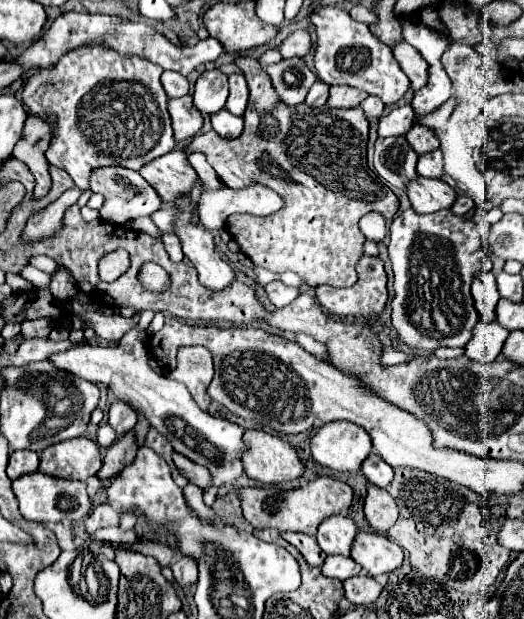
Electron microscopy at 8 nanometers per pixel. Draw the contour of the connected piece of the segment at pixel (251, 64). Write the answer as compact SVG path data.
M238 57L238 59L236 59L236 65L242 69L242 73L244 73L244 77L246 77L246 81L248 81L248 89L250 89L250 101L248 101L246 113L244 113L244 131L242 131L242 135L236 137L236 139L222 139L222 137L218 137L214 131L204 133L204 135L196 135L196 137L192 139L192 143L188 145L188 153L192 153L192 147L194 147L196 151L206 153L208 163L214 167L214 171L218 173L220 181L226 183L226 187L238 187L238 189L240 189L240 187L248 187L248 185L252 185L252 183L262 183L262 185L272 187L272 191L276 191L278 195L282 195L282 199L284 199L284 207L282 207L280 211L272 213L272 215L266 215L266 217L230 215L228 221L226 221L226 229L228 229L228 233L232 235L234 241L238 239L238 245L240 245L242 253L246 253L246 255L252 259L252 263L258 265L258 267L264 267L264 269L274 271L274 273L294 271L294 273L302 275L302 277L308 281L310 287L318 287L318 285L352 287L352 285L356 283L356 279L358 279L358 275L356 275L356 263L358 263L360 257L364 255L364 251L362 251L364 239L362 239L362 233L360 233L360 229L358 229L358 221L360 221L360 217L366 215L366 213L370 213L370 211L376 211L376 213L380 213L382 217L392 219L392 217L396 215L396 211L398 211L398 199L396 199L396 195L390 191L390 187L388 187L386 183L380 183L380 179L376 179L374 173L372 173L372 171L368 169L368 165L366 165L368 121L366 121L366 117L362 115L362 109L360 109L360 107L356 107L356 109L330 109L330 107L312 109L312 107L308 107L308 105L304 105L304 103L290 107L290 105L286 105L284 101L278 99L278 95L276 95L272 83L270 83L268 73L262 69L262 65L260 65L256 59L252 59L252 57Z

